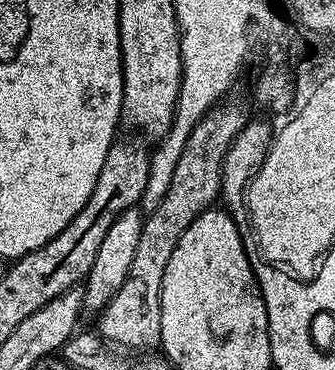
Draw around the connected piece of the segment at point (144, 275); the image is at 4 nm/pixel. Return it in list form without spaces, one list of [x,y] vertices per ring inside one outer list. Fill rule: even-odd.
[[[220,100],[211,111],[189,132],[189,140],[185,140],[185,148],[181,148],[181,156],[177,159],[177,168],[173,168],[173,180],[169,180],[169,188],[157,208],[153,208],[143,219],[141,240],[137,240],[137,252],[133,256],[133,264],[129,264],[129,276],[125,276],[125,284],[121,284],[121,292],[113,296],[113,300],[98,315],[98,333],[108,342],[114,342],[120,348],[132,352],[147,352],[160,345],[161,336],[161,284],[165,280],[165,268],[169,268],[169,256],[173,256],[173,248],[177,248],[177,240],[185,236],[185,228],[193,224],[193,220],[201,212],[212,209],[216,205],[223,185],[223,161],[233,144],[235,137],[241,133],[249,121],[249,115],[243,111],[239,102]]]

